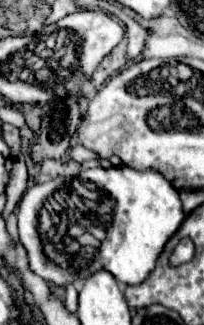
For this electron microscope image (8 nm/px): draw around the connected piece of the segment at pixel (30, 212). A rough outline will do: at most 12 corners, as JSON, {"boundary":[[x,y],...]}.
{"boundary":[[86,170],[114,198],[98,248],[50,222],[46,184],[18,204],[30,268],[66,286],[100,268],[140,284],[186,214],[158,170]]}

